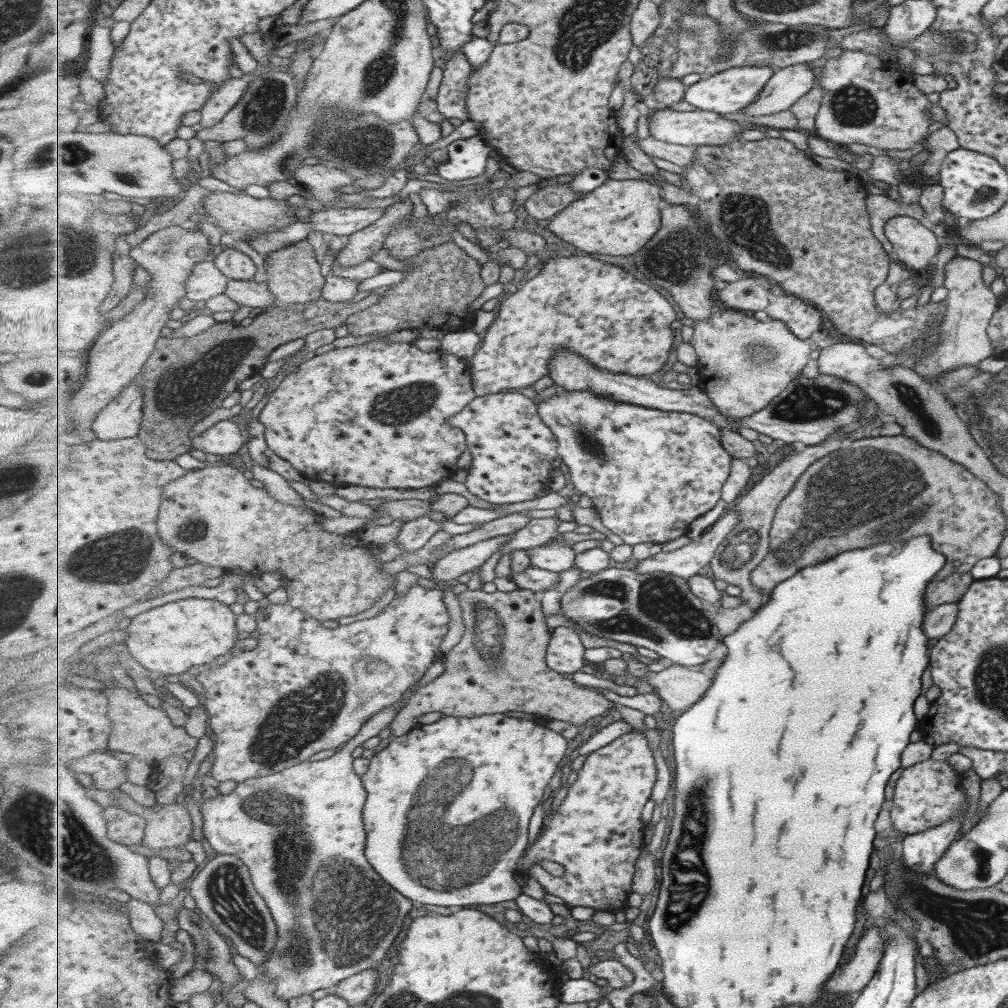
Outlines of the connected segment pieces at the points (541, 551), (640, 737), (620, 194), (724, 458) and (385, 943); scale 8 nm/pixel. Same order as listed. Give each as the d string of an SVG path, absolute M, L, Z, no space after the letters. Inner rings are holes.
M560 534L550 544L538 546L528 550L532 556L532 567L550 570L552 572L566 572L577 564L577 554L572 544L566 544L564 536Z
M635 730L630 734L626 734L626 736L622 736L622 738L618 738L616 742L610 744L610 746L605 746L589 755L583 764L582 771L580 772L577 781L571 786L569 793L559 805L558 811L552 812L551 809L550 811L547 811L545 821L541 828L544 833L542 833L540 837L537 837L537 840L532 841L529 845L529 852L525 852L524 860L521 860L521 875L523 881L525 882L527 878L529 878L529 875L536 877L546 892L560 896L560 898L565 898L566 902L572 906L589 906L596 908L597 910L608 912L616 912L624 907L628 908L630 894L634 892L635 888L634 876L637 876L636 862L638 862L638 858L642 856L642 846L646 844L646 822L642 820L642 818L644 818L644 808L646 808L646 802L652 800L652 792L654 792L656 782L658 782L658 766L656 766L654 750L650 748L650 742L648 742L646 735L640 731ZM542 860L552 860L560 863L565 868L565 875L554 876L554 874L548 872L544 866L540 865Z
M610 178L586 198L576 200L570 208L554 217L549 228L577 248L592 254L630 256L643 250L663 227L660 204L666 201L662 185L646 179L614 180Z
M571 391L553 394L539 404L539 411L543 419L556 431L559 437L559 451L561 458L571 471L571 480L579 494L586 494L594 499L595 507L602 516L604 524L615 534L620 536L625 544L637 545L641 543L666 544L674 540L680 540L681 536L688 534L694 520L710 512L720 500L723 499L723 488L731 478L733 471L733 460L731 452L728 452L723 443L723 429L707 417L698 416L692 412L668 412L657 408L648 408L632 403L614 400L612 397L599 395L594 391Z
M403 701L385 708L364 725L363 731L355 739L327 759L306 761L272 776L252 778L238 784L229 795L221 794L201 803L205 837L218 853L242 857L250 867L258 892L267 900L279 926L278 944L268 962L258 967L249 958L236 954L236 964L246 980L264 975L270 984L276 983L277 993L285 1001L336 986L347 978L378 966L398 940L408 912L417 905L396 890L366 856L368 834L364 810L368 802L368 790L362 775L356 772L354 758L354 750L364 744L366 739L382 734L393 724L404 710L400 710L402 704ZM292 854L296 854L300 860L288 860Z

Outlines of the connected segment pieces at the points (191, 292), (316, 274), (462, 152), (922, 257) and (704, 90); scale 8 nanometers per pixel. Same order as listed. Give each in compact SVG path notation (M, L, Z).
M206 260L197 264L187 280L187 296L198 305L204 304L206 300L225 294L231 278L218 268L213 260Z
M300 242L292 248L282 249L267 256L267 283L274 294L277 294L277 306L312 303L323 298L327 277L322 274L318 254L314 248L307 247L307 242Z
M481 135L467 141L453 142L448 149L450 159L445 164L438 164L435 171L443 178L458 182L484 176L490 154L496 151Z
M893 216L885 222L884 234L903 266L920 270L932 266L936 261L940 248L936 235L917 219Z
M768 66L735 67L712 76L705 76L698 83L691 85L686 94L686 101L694 107L704 111L720 114L734 114L746 112L760 100L760 96L767 90L777 69Z

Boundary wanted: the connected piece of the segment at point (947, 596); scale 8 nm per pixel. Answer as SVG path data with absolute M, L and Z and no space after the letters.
M970 573L952 574L942 582L931 582L926 588L926 609L924 612L934 610L938 605L958 603L962 595L969 590L974 580Z

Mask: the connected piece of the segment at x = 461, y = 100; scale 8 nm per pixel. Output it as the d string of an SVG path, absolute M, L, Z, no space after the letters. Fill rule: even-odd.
M456 53L442 61L445 77L436 100L439 110L448 119L470 120L472 115L468 109L472 67L467 58L464 53Z

